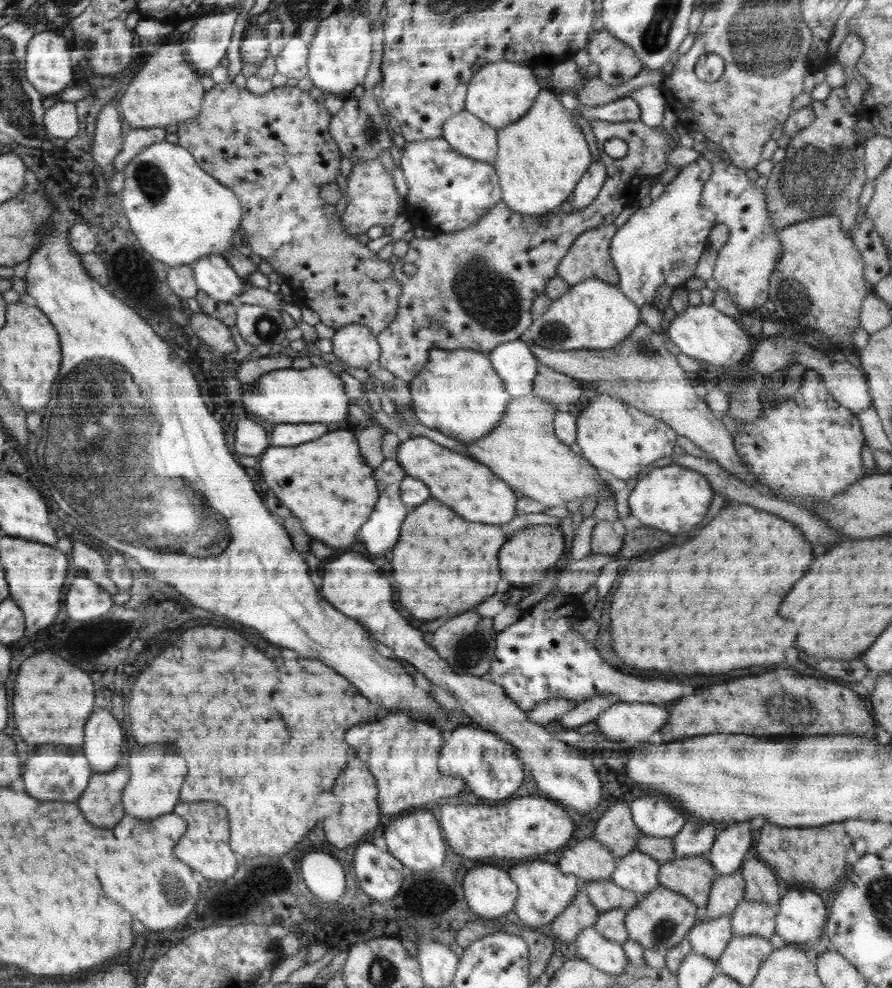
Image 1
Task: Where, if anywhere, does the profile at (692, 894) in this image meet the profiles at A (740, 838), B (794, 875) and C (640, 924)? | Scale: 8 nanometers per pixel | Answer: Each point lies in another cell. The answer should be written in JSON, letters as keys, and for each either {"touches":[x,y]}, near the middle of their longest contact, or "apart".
{"A":{"touches":[712,866]},"B":"apart","C":{"touches":[679,894]}}

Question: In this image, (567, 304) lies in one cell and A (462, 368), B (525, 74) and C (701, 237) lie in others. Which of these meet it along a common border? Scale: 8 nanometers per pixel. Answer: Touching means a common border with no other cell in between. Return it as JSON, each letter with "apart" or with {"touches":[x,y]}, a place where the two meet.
{"A":"apart","B":"apart","C":{"touches":[627,297]}}

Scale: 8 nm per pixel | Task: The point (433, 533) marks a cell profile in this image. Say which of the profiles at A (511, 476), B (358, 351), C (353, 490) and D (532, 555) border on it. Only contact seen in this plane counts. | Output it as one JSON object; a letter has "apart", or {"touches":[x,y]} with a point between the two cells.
{"A":"apart","B":"apart","C":"apart","D":{"touches":[498,553]}}

